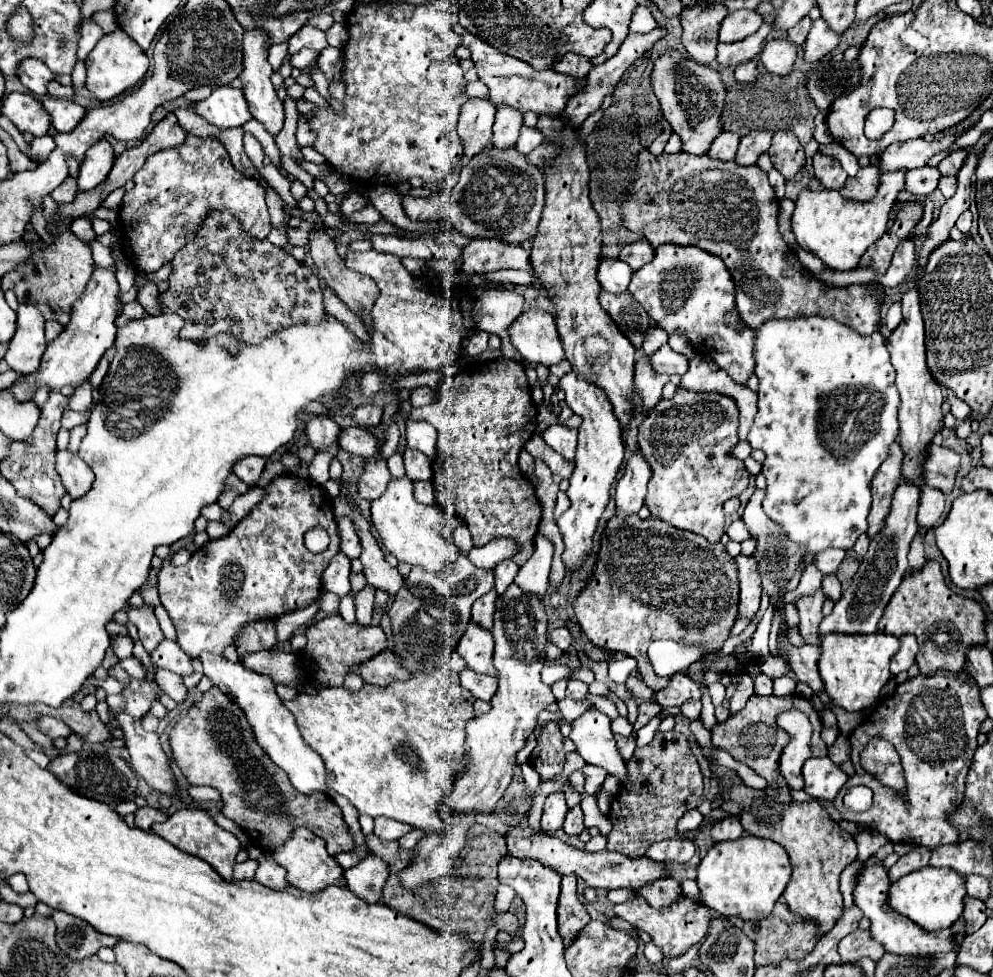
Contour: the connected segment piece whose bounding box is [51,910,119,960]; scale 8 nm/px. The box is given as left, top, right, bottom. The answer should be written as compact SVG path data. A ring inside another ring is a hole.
M53 910L51 918L57 924L57 944L71 960L89 958L97 954L101 946L113 948L119 942L115 936L101 934L91 924L85 924L83 920L69 916L67 912Z

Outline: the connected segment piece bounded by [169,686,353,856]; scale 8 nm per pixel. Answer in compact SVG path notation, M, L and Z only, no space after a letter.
M217 686L207 690L203 700L195 702L187 716L173 726L169 744L173 760L185 780L193 786L217 788L223 800L223 816L243 828L257 848L269 850L271 846L279 846L285 838L289 838L291 830L305 826L327 842L331 856L353 850L353 838L345 826L339 806L325 794L305 796L297 792L287 774L275 766L257 744L245 712Z

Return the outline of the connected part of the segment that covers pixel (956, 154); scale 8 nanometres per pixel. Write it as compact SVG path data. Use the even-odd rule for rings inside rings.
M957 148L947 158L943 158L937 168L941 170L941 174L953 174L955 176L959 166L965 162L965 158L967 158L967 150L965 148Z

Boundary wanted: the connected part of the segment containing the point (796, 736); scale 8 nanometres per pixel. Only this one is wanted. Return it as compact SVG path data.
M791 709L777 716L779 725L793 725L793 738L791 742L783 748L781 758L779 758L779 774L785 778L787 786L793 790L803 788L803 778L801 778L801 766L807 758L811 758L811 724L809 718L797 709Z

